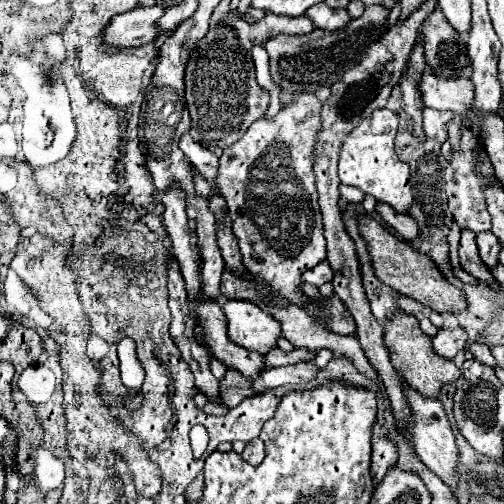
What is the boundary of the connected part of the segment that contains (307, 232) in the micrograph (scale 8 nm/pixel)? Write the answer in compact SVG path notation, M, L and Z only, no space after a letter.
M314 92L296 94L296 100L282 106L276 116L258 118L236 144L224 148L216 174L216 186L232 212L244 266L306 310L318 310L318 306L298 292L300 276L326 258L314 176L314 148L322 130L320 110L322 102Z

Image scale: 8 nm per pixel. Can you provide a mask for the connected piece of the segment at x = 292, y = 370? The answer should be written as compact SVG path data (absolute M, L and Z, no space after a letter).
M298 362L298 364L288 364L288 366L278 366L278 368L266 368L260 372L260 380L264 382L266 388L278 388L284 384L300 384L310 378L314 378L318 368L310 362Z

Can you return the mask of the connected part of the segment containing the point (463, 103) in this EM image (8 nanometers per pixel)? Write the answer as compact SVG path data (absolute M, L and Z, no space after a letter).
M428 70L422 72L418 80L418 90L424 106L434 108L438 112L468 112L468 104L472 104L472 82L470 78L452 78L452 80L436 80Z

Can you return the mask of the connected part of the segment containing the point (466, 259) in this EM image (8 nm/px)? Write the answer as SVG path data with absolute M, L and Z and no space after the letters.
M462 230L458 254L460 254L460 266L468 274L472 274L480 284L486 284L488 288L498 288L496 278L492 276L492 272L484 266L484 262L478 256L478 248L476 248L476 240L474 240L472 230Z

